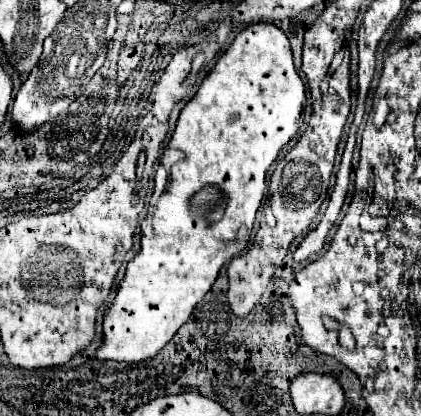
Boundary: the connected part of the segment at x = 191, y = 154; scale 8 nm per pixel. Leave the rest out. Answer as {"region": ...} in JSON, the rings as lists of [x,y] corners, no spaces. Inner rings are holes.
{"region":[[[258,22],[242,30],[178,116],[164,160],[156,170],[156,186],[142,226],[142,248],[128,262],[124,280],[116,290],[116,298],[104,314],[102,344],[96,350],[96,360],[126,364],[152,360],[174,338],[178,328],[188,322],[196,304],[218,278],[220,268],[232,260],[234,254],[242,254],[246,250],[254,216],[264,198],[266,172],[278,158],[280,150],[300,130],[304,104],[304,82],[292,64],[292,50],[286,34],[268,22]],[[202,184],[222,184],[222,188],[230,192],[226,216],[222,216],[218,224],[202,224],[200,212],[190,216],[190,204],[186,204],[186,200],[190,200]]]}

